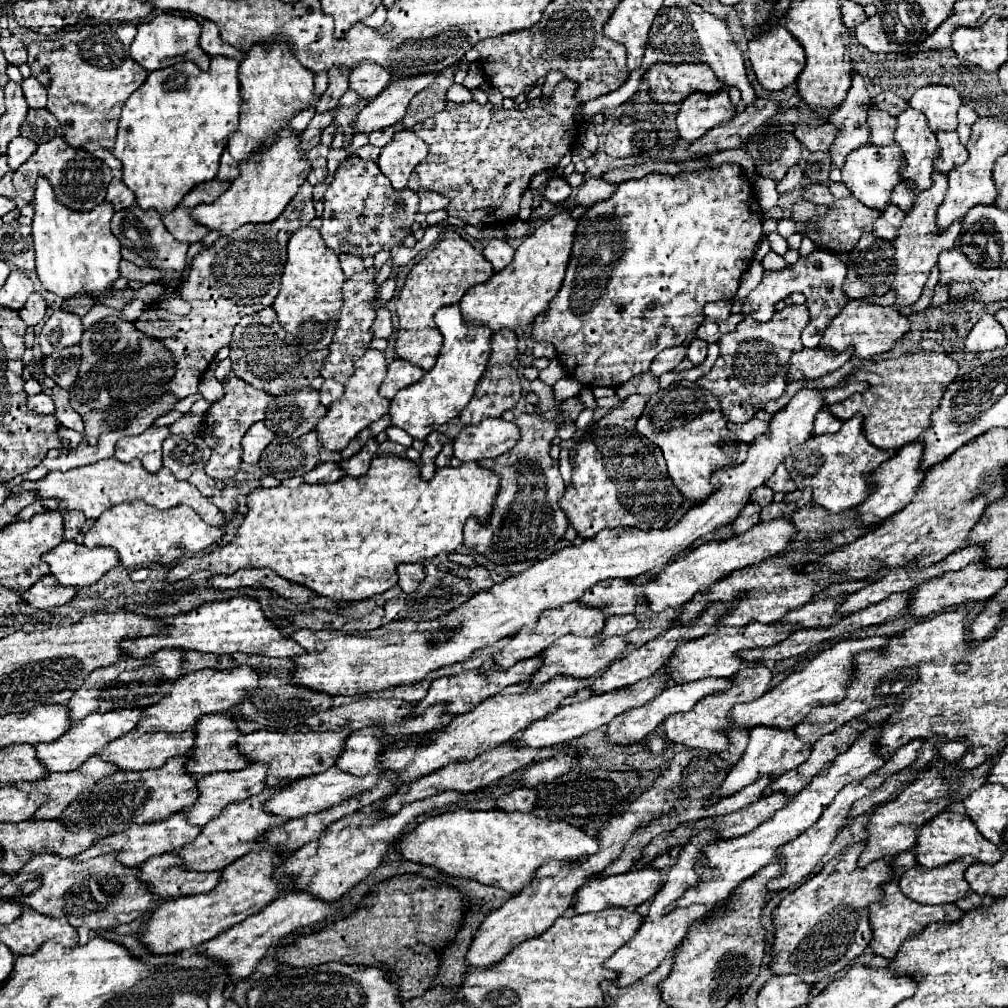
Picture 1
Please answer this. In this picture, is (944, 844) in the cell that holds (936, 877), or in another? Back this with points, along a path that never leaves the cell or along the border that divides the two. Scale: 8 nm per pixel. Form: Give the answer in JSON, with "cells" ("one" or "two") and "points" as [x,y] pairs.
{"cells":"two","points":[[918,865],[930,869],[938,868],[939,866],[953,863],[953,860],[958,860],[965,856],[973,856],[976,861]]}

